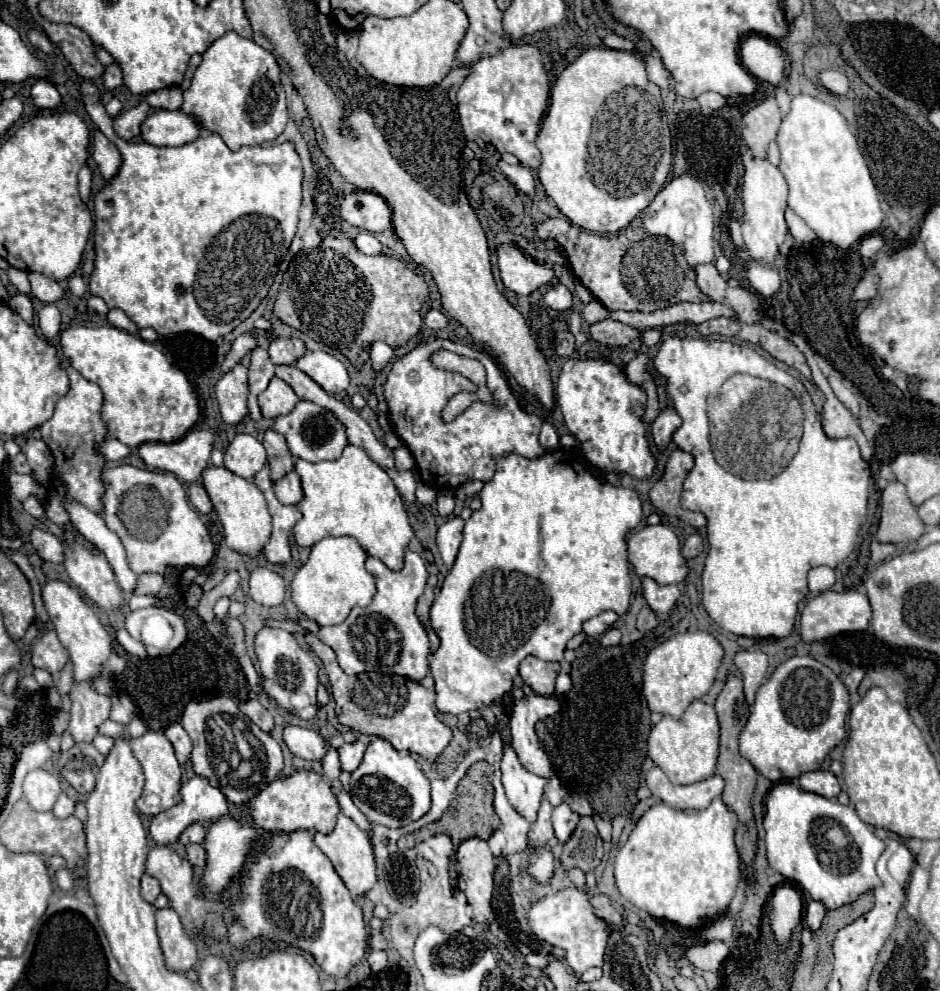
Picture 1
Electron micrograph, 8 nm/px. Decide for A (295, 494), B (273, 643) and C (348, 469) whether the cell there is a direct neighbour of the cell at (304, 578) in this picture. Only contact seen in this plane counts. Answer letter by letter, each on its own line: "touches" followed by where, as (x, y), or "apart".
A: apart
B: apart
C: touches (343, 535)

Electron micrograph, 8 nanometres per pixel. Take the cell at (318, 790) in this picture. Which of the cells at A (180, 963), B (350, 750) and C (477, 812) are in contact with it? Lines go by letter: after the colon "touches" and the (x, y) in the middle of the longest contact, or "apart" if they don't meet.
A: apart
B: apart
C: apart

